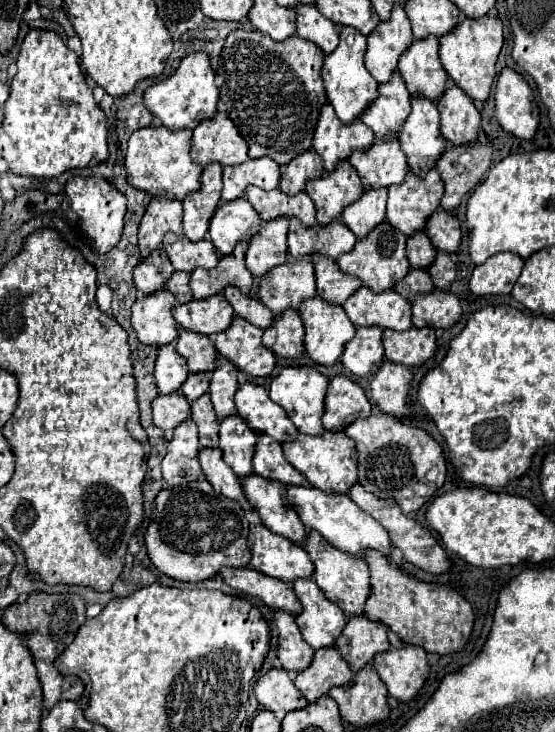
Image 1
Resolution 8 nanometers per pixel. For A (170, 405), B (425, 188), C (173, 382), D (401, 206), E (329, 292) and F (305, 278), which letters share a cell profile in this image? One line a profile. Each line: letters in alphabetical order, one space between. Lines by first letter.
A
B D
C
E
F

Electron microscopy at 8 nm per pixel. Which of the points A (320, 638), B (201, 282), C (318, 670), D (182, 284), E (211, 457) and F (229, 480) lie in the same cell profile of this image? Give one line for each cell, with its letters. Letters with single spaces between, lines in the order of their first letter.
A
B
C
D
E F

